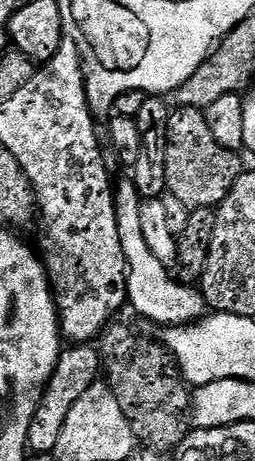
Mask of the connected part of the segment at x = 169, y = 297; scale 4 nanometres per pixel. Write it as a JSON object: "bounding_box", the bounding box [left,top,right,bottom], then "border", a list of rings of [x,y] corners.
{"bounding_box":[113,178,207,326],"border":[[[131,178],[120,179],[115,183],[113,194],[115,196],[116,219],[118,220],[119,239],[122,242],[123,258],[127,260],[127,294],[128,304],[146,319],[158,323],[158,326],[183,326],[190,322],[199,321],[205,315],[207,303],[201,291],[194,286],[178,281],[169,275],[169,267],[155,259],[154,252],[147,247],[146,238],[142,231],[142,194]]]}

